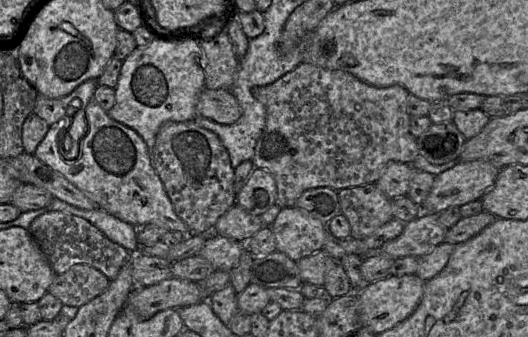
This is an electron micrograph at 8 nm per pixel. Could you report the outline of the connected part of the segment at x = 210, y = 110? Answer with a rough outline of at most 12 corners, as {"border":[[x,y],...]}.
{"border":[[204,88],[197,116],[236,123],[242,109],[230,89]]}

